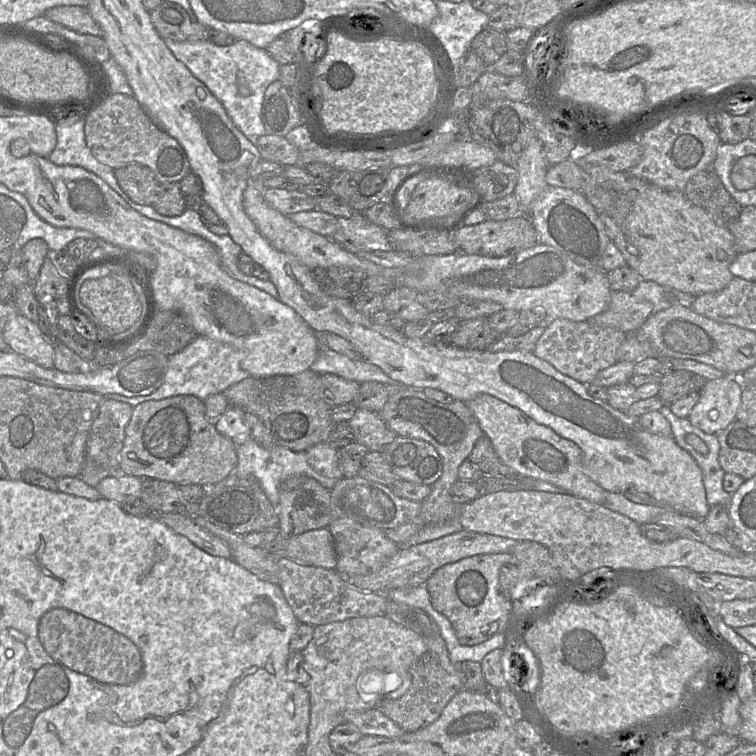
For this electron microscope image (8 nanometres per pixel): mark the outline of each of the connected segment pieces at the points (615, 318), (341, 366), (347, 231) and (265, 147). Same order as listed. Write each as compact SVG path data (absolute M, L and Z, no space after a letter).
M612 291L607 309L587 321L599 327L631 333L641 328L652 311L653 305L649 301L637 299L633 293Z
M320 338L320 352L311 366L314 372L319 375L334 374L347 380L356 381L360 384L365 382L379 382L392 384L398 387L407 387L398 384L378 366L370 363L363 357L351 359L343 354L337 353L328 348Z
M355 212L351 217L337 218L338 229L331 239L348 252L393 250L388 231L369 221L363 213Z
M265 134L257 140L257 147L263 160L291 166L298 164L300 150L286 137Z

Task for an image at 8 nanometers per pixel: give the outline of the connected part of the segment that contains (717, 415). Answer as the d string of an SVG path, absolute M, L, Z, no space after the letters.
M735 377L709 380L687 419L704 433L716 435L736 420L741 394L742 383Z

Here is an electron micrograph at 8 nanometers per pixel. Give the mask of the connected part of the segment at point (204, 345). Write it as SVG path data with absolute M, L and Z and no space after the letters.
M197 336L180 352L168 357L164 381L153 393L136 397L126 397L113 393L103 397L128 403L132 407L142 402L162 400L177 395L192 395L204 401L210 395L223 393L228 387L250 376L247 371L242 369L241 361L242 353L238 349L207 337Z

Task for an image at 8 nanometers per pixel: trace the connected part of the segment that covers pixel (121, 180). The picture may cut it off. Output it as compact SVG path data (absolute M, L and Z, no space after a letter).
M129 163L114 169L114 175L121 189L139 205L151 205L168 217L180 216L187 209L179 182L160 183L146 165Z

